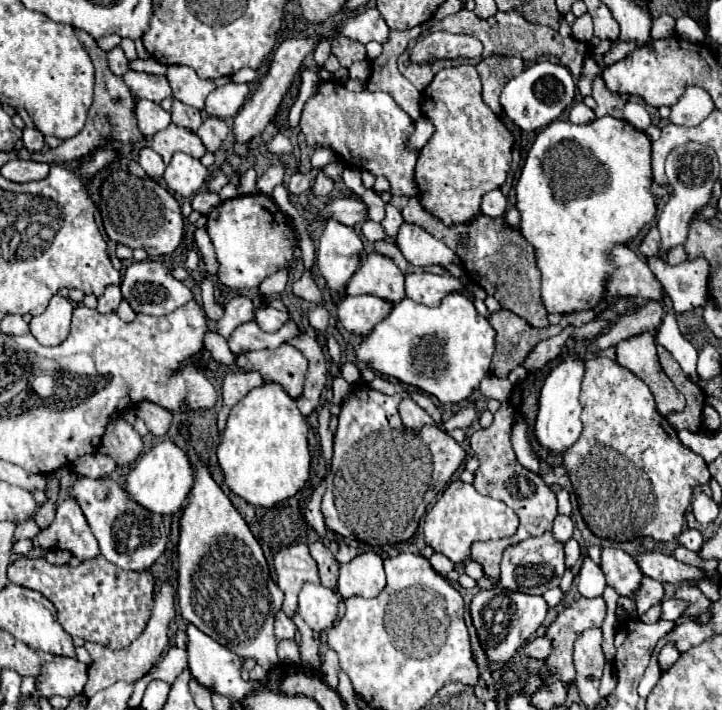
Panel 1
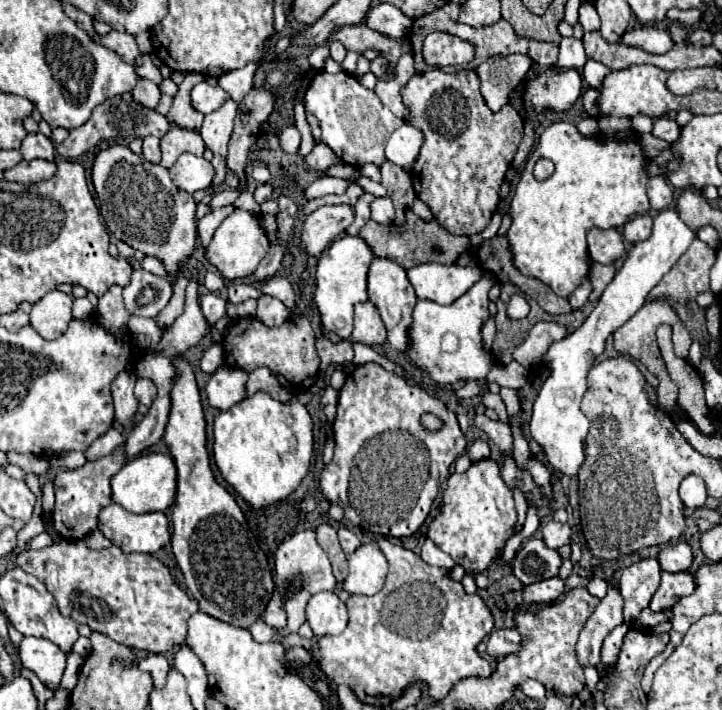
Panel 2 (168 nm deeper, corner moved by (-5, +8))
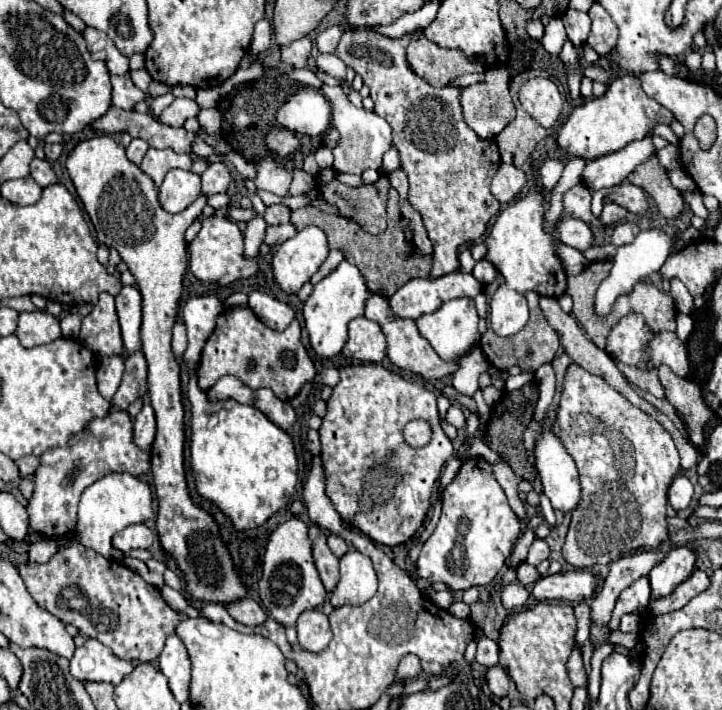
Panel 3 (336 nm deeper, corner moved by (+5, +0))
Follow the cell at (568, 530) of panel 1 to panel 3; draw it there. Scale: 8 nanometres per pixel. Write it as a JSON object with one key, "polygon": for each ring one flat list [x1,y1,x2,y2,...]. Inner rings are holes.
{"polygon":[[536,538,536,540,534,540,534,544,530,546,530,552,528,552,526,562,528,562,528,564,532,564,532,566,538,566,542,560,546,560,546,558,548,558,548,554,550,554,548,544,546,544,544,540]]}

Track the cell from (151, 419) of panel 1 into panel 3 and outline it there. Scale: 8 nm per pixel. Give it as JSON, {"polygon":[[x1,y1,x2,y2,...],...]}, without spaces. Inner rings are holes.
{"polygon":[[136,352,134,356,126,358,126,370,124,378,118,386,118,392,112,398,112,406,126,410,136,398,146,396,146,358,144,354]]}

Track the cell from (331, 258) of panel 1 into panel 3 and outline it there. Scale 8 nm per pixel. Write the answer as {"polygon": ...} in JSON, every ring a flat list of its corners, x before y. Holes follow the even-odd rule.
{"polygon":[[342,260,330,276,326,276,314,286,312,296,304,302,304,320,310,336,310,346,318,356,332,360,342,352,348,340,348,322,358,316,364,316,364,306,368,298,370,292,362,280,362,274,346,260]]}

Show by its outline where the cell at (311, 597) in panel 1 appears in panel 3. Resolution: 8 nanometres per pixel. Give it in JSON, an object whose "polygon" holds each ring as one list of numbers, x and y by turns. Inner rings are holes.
{"polygon":[[306,610,296,622,298,642,308,652,322,652,330,644,328,616,320,610]]}

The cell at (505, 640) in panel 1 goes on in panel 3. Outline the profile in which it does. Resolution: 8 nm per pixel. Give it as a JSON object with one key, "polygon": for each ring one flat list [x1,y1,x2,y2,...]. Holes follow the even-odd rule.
{"polygon":[[570,570,542,576,534,584,536,600,570,600,570,602,586,602,594,596,598,586,598,574,588,570]]}

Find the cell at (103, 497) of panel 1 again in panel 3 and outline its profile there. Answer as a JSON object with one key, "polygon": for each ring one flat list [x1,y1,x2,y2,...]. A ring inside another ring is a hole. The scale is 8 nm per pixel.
{"polygon":[[132,524,114,536,112,546,122,552,128,552,134,548,148,550,152,546,152,530,146,524]]}

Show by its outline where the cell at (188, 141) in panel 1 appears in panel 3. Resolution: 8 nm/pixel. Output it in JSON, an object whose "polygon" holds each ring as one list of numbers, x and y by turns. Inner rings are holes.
{"polygon":[[150,148,144,156,144,160,140,162,140,170,144,174,148,174,156,188,162,184,164,176,168,174,168,170,172,168,182,168,182,170,190,170,192,166,192,160,190,160,190,154,178,154,174,150,156,150,156,148]]}

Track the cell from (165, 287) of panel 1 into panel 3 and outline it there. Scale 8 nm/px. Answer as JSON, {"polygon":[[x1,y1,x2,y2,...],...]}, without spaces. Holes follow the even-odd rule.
{"polygon":[[124,286,116,296,116,312,120,316,124,352,136,354,142,350,140,324,142,324,142,296,136,286]]}

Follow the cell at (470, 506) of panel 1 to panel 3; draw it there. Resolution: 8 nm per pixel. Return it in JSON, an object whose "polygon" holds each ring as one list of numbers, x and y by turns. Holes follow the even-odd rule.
{"polygon":[[480,456,468,458,444,490,442,516,416,560,414,582,424,598,428,598,426,588,434,582,444,582,452,592,490,584,510,556,520,532,520,520,508,506,506,494,494,478,492,464]]}

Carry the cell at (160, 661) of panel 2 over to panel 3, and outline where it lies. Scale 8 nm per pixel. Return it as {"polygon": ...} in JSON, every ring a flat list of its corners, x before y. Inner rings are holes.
{"polygon":[[86,638,86,642,74,650,74,656,70,660,72,676,90,682,118,684,118,680,122,680,122,676,132,670,132,662,120,660,94,638]]}

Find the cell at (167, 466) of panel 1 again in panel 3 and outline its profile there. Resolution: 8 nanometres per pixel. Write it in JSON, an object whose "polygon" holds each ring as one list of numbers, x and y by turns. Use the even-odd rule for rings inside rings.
{"polygon":[[108,474,96,480,94,484,90,484,80,496,76,540,106,558,122,560,124,558,122,552,112,552,114,534,130,524,146,522,152,516,154,516,152,492,150,492,150,486,142,478,134,478,130,474]]}

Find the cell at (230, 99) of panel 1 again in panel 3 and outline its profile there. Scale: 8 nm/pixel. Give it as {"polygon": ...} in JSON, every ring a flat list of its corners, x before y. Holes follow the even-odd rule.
{"polygon":[[176,98,176,100,158,116,158,122,160,122,160,124,166,124,166,126,180,128,186,118,198,116,198,112,200,112,200,108,198,108,198,104,196,104,194,100]]}

